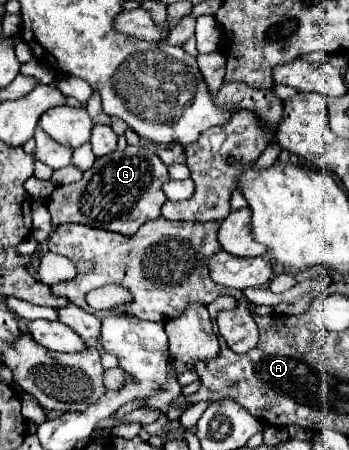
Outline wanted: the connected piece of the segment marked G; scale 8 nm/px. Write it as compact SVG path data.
M126 147L122 153L114 151L100 157L94 167L84 171L84 177L78 183L58 185L46 199L46 207L54 227L80 223L132 235L142 223L160 217L160 207L166 201L162 183L168 179L168 169L152 147Z

